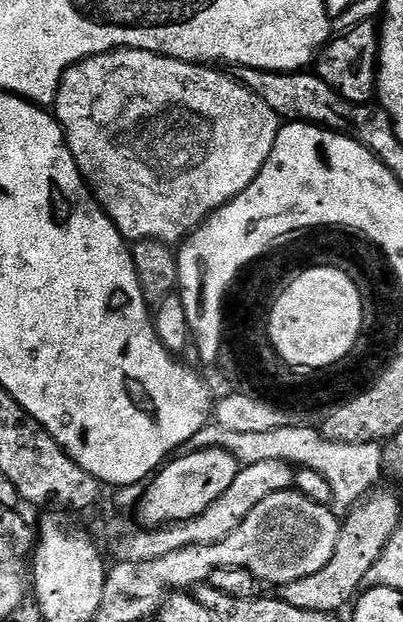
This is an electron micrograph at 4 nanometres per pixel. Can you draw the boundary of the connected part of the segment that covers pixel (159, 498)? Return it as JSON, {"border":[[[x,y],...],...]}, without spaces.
{"border":[[[195,449],[174,456],[152,474],[150,485],[144,486],[135,509],[135,513],[141,516],[140,524],[160,527],[198,517],[215,499],[219,499],[219,495],[223,495],[223,491],[227,491],[227,487],[231,487],[231,483],[235,483],[238,468],[233,456],[222,449]]]}

